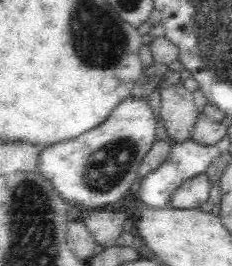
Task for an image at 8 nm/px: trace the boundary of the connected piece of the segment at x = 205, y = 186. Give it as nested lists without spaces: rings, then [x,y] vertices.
[[[206,174],[193,176],[185,181],[173,192],[171,207],[177,209],[199,209],[203,203],[208,202],[210,195],[210,181]]]

